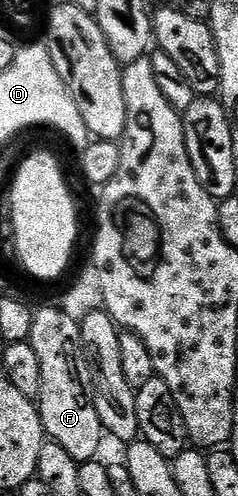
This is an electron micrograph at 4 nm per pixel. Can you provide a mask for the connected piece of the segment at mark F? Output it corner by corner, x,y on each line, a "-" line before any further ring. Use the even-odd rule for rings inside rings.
60,305
54,307
36,307
32,316
32,338
30,340
34,353
38,353
38,369
40,370
40,394
38,396
38,410
40,420
44,426
45,436
51,442
62,445
76,463
91,463
100,451
100,442
106,439
106,432
102,421
92,404
89,388
80,380
80,363
82,348
80,341
80,324
74,317
63,311

